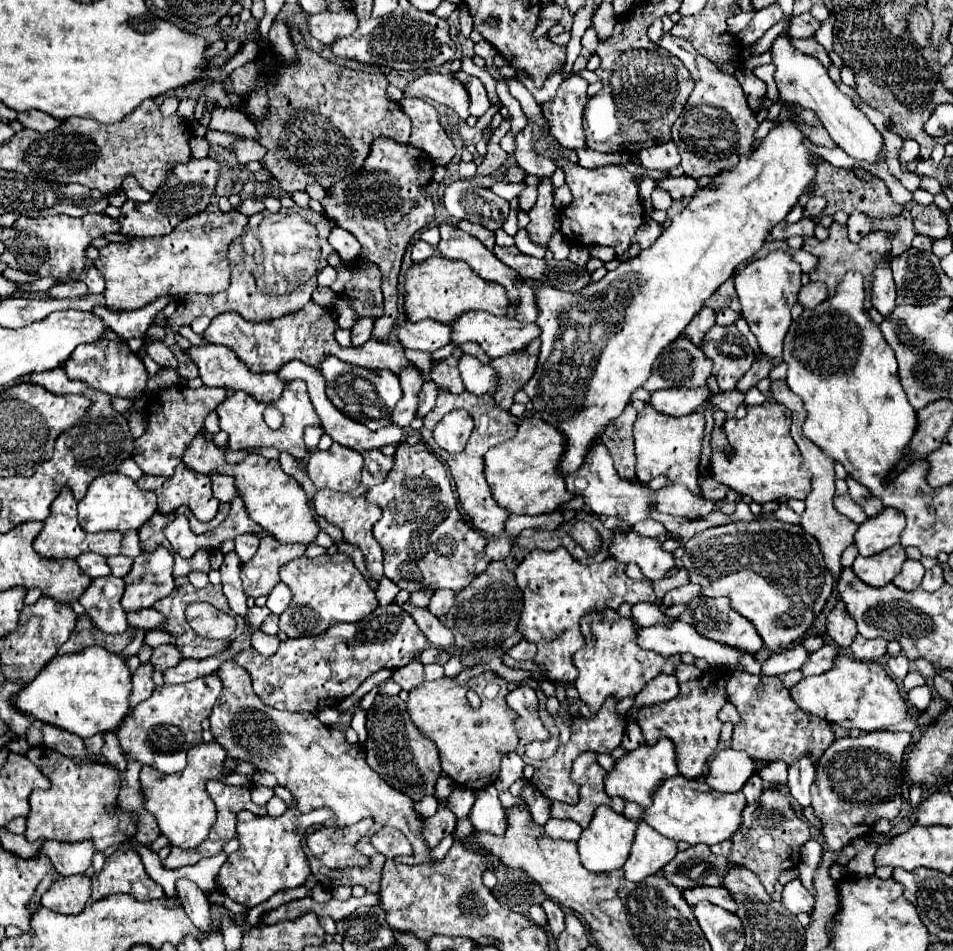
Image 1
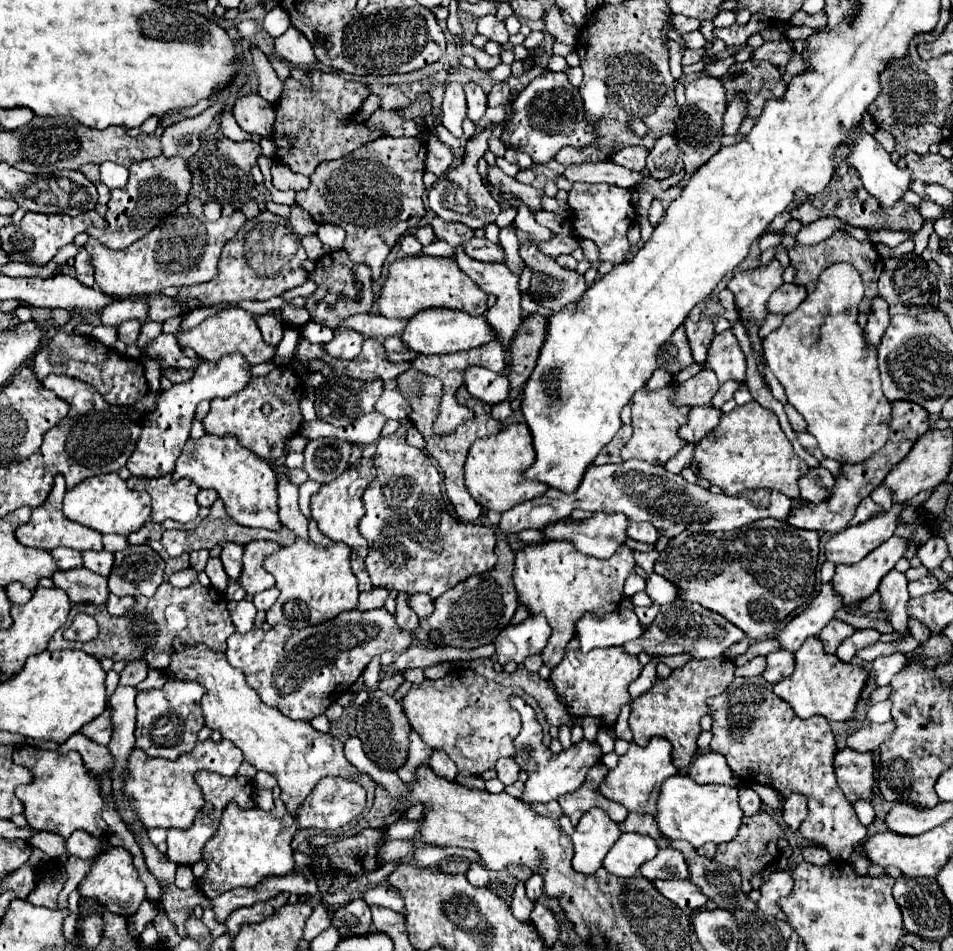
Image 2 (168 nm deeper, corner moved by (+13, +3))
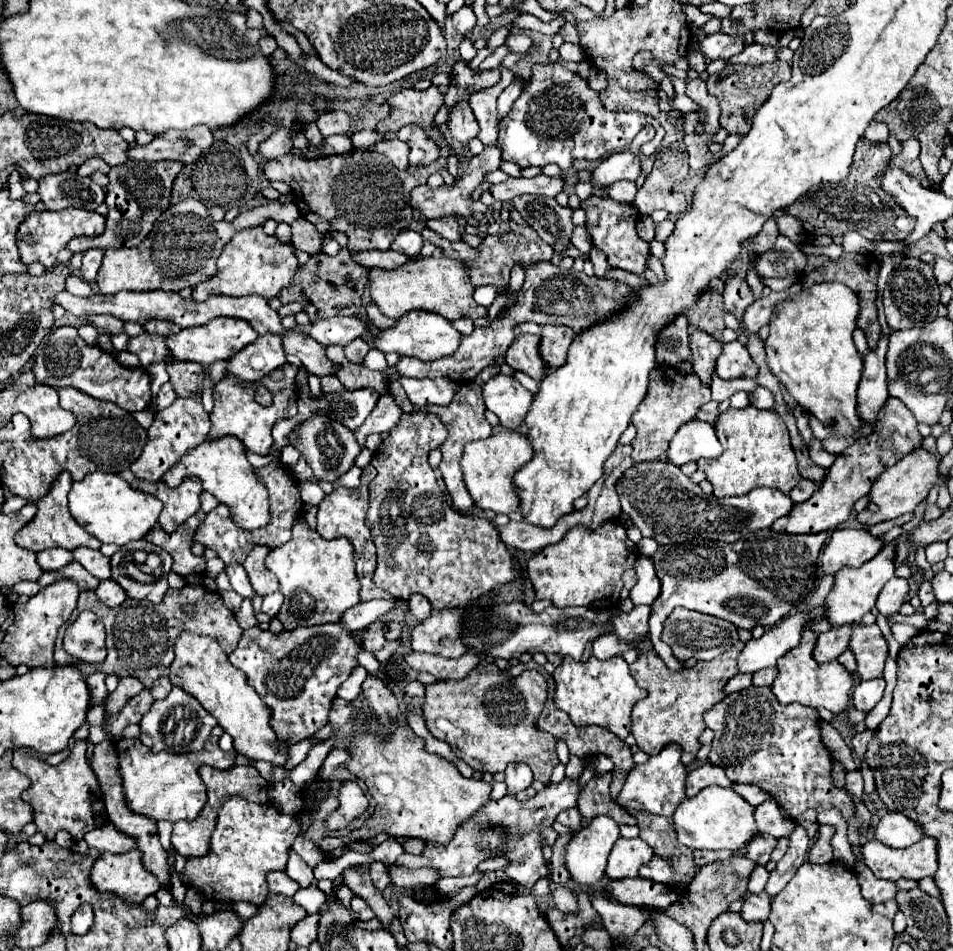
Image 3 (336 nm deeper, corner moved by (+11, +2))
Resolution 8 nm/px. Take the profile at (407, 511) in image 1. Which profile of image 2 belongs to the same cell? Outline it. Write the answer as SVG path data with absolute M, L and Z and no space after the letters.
M403 418L397 432L387 438L379 438L377 442L377 452L373 456L377 478L363 494L365 516L359 522L359 532L369 542L369 556L365 560L365 566L373 580L373 586L407 594L425 592L435 600L449 588L455 588L459 582L467 580L469 576L489 572L497 564L497 538L493 528L487 528L483 524L463 524L451 518L441 496L441 474L433 466L431 456L425 456L425 452L407 444L405 436L409 428L411 420Z

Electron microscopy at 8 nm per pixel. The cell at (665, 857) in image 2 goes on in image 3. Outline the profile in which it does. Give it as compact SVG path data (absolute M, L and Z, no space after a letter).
M653 857L653 861L649 861L647 865L643 865L639 869L639 875L645 879L653 879L659 883L669 883L675 875L673 865L669 865L669 861L665 861L665 857Z

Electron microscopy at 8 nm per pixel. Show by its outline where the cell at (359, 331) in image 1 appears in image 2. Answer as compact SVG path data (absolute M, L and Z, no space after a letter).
M339 332L331 342L325 344L325 352L335 358L345 358L353 360L363 346L363 336L359 332Z

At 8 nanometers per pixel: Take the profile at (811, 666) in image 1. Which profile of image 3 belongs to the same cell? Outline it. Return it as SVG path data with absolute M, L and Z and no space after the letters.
M767 667L767 669L761 669L753 675L753 685L767 685L771 687L771 683L775 681L777 677L777 667Z

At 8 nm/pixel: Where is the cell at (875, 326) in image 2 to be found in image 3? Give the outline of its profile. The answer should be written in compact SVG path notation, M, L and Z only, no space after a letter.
M881 333L877 347L863 355L863 377L857 391L857 403L861 419L873 423L877 411L887 401L887 375L885 375L885 353L887 353L887 335Z

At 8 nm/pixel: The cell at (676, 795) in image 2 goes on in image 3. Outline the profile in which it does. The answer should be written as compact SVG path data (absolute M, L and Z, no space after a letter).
M705 787L697 797L685 797L673 813L673 827L679 843L691 849L737 851L759 833L753 819L753 807L739 793L725 787Z

